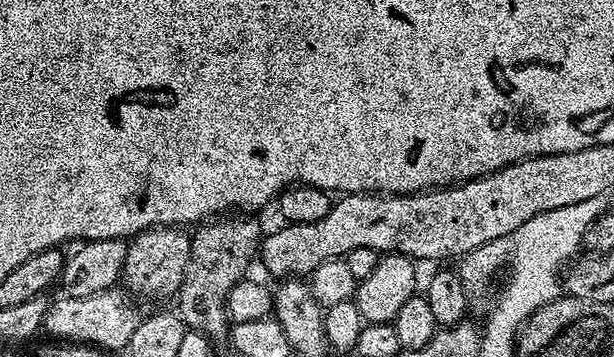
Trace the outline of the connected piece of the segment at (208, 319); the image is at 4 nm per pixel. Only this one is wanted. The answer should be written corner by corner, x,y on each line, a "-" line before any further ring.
219,215
202,222
191,233
189,263
177,294
177,312
187,329
196,329
209,339
226,338
229,318
225,302
229,291
248,276
247,264
258,254
259,225
251,215

